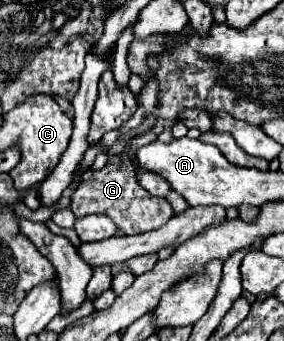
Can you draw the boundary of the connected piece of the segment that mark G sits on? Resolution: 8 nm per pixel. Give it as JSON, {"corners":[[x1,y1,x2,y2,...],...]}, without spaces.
{"corners":[[126,152,112,156,102,170,86,170,80,186,72,194,72,212,76,218,84,218,88,214,106,214,120,230,124,230,126,236,156,230,158,226,166,224,170,216,174,216,174,210,170,210,172,206,166,198,154,198,138,184,136,164]]}

